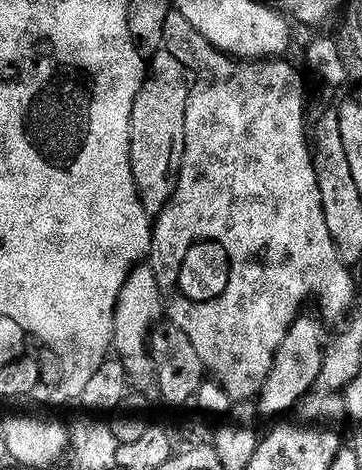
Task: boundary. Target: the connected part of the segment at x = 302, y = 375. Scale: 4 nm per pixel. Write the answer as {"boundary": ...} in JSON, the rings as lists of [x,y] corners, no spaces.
{"boundary":[[[307,313],[300,314],[285,333],[285,337],[273,357],[269,377],[257,396],[257,411],[262,418],[263,415],[265,418],[271,419],[274,415],[285,414],[286,411],[291,410],[295,405],[297,407],[303,400],[306,400],[316,388],[323,364],[325,335],[323,339],[320,320],[315,319],[310,319]]]}

